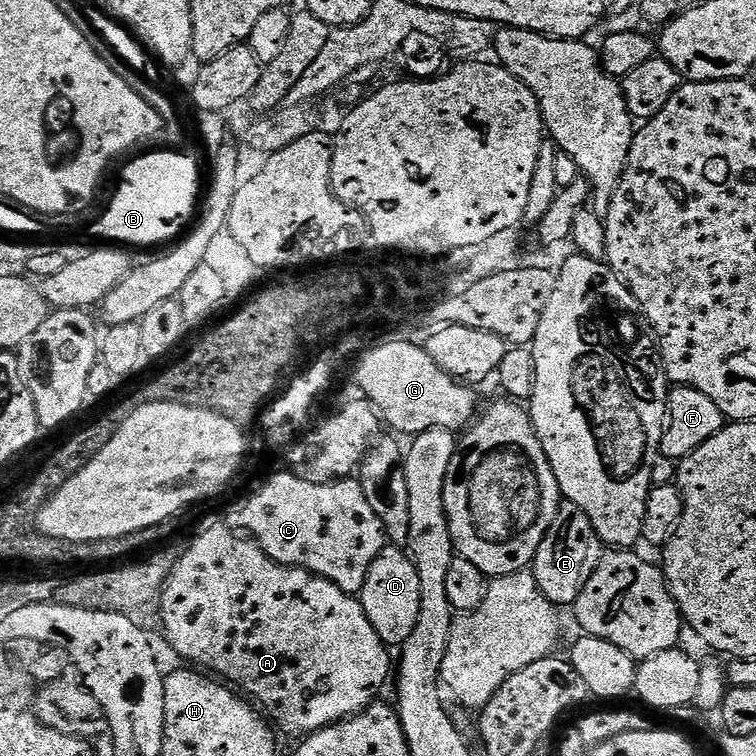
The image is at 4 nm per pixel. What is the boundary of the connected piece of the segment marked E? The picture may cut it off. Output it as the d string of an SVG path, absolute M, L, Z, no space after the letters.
M564 502L561 503L546 538L542 538L542 546L538 546L538 554L530 565L530 571L550 603L572 606L582 594L586 582L590 582L601 555L602 545L590 518L586 518L586 514L578 510L578 506Z

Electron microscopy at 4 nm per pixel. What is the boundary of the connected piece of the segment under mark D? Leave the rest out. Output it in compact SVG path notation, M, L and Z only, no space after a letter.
M385 546L378 558L370 562L370 570L366 573L366 582L358 593L358 599L378 638L389 646L404 645L406 638L414 634L414 626L418 626L418 610L422 610L422 581L418 578L416 563L411 555L403 547Z

